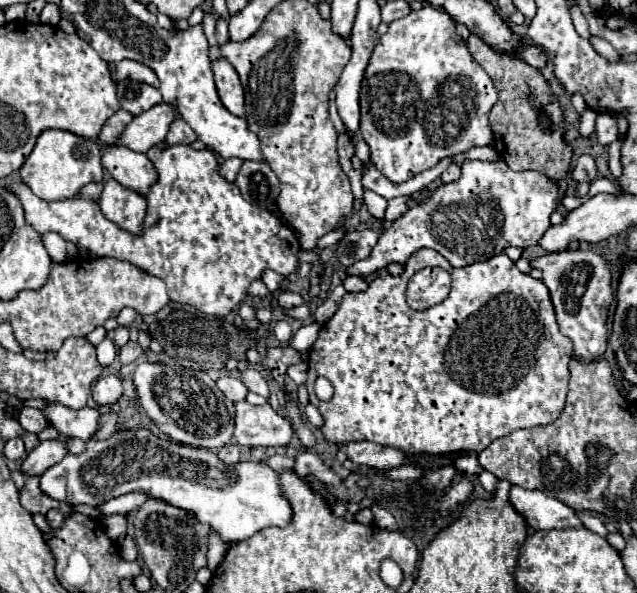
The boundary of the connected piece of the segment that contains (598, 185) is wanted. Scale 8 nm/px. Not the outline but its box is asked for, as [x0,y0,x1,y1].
[588,178,621,197]

